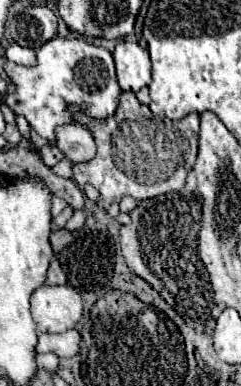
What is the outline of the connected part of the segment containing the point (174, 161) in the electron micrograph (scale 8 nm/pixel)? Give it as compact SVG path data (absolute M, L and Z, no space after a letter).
M129 91L121 93L119 107L117 107L115 115L109 117L109 119L103 119L103 121L87 117L87 113L83 113L77 105L67 105L67 109L71 109L71 115L75 117L75 121L89 127L89 131L93 133L95 143L97 143L95 159L75 165L71 179L81 183L81 185L91 183L99 191L97 205L99 205L101 211L107 211L107 207L111 203L115 203L115 201L119 203L125 195L131 195L133 199L143 201L143 199L151 199L151 197L157 197L157 195L163 195L163 193L183 189L189 167L195 163L195 155L197 155L197 139L199 139L199 115L197 113L191 113L185 119L179 119L179 121L171 121L171 119L165 119L165 117L155 117L149 111L149 107L141 105L137 101L135 93L129 93Z

